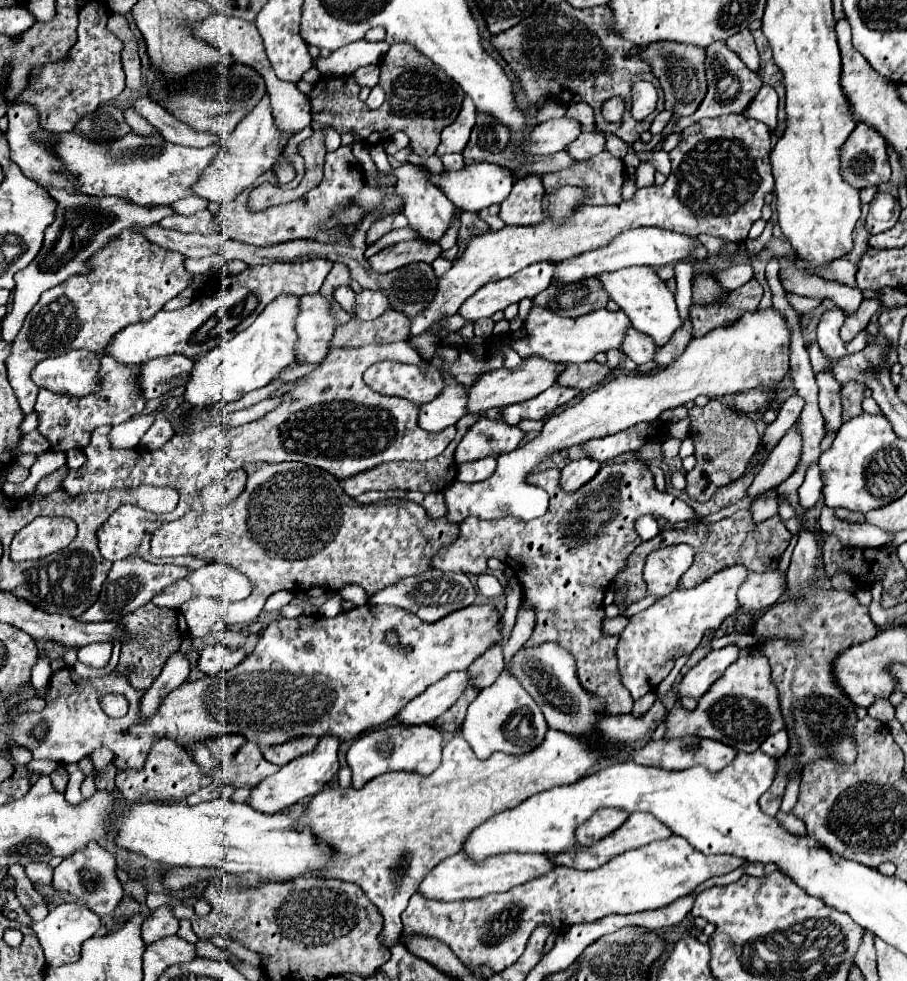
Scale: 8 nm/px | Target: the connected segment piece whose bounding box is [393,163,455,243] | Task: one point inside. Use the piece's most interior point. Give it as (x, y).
(430, 213)

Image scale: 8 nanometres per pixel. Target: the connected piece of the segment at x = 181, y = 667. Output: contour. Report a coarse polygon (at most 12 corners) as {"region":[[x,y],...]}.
{"region":[[173,653],[141,699],[141,713],[153,713],[161,697],[187,681],[187,653]]}

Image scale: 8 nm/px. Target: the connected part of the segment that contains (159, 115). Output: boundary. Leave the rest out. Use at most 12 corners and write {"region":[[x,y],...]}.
{"region":[[149,97],[131,105],[169,143],[209,147],[219,135],[195,131]]}

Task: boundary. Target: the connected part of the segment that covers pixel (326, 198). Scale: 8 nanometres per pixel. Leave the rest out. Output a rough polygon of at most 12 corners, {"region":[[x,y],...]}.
{"region":[[341,145],[319,187],[251,213],[251,189],[217,215],[221,233],[257,247],[293,239],[343,241],[355,227],[319,229],[363,187]]}

